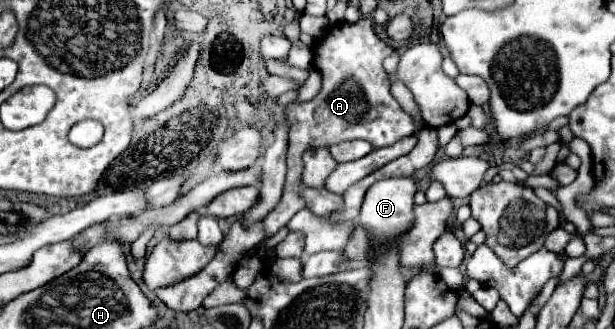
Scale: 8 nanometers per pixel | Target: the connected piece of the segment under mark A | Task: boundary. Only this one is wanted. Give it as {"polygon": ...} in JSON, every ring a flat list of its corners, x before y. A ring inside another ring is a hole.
{"polygon":[[360,18,358,22,342,22,334,24,316,38,314,42,314,60,312,66,318,70,322,78,320,92,304,104,290,104,286,108,288,120,288,176,286,176,286,190,280,204,264,218,264,240,246,252,240,260,238,268,234,270,232,278,242,290,248,288,254,278,266,266,266,240,272,238,282,226,290,222,290,218,304,208,302,188,300,188,300,174,302,174,302,152,306,148,318,146,334,146,344,140,366,140,374,148,390,146,400,138,414,134,412,118,400,108,400,104,390,94,390,80,382,66,384,58,392,54,392,48,386,46,372,30,370,18],[362,88,362,100,360,100]]}

